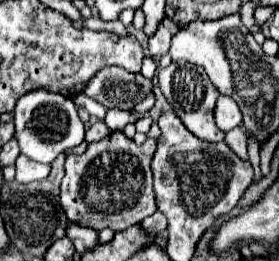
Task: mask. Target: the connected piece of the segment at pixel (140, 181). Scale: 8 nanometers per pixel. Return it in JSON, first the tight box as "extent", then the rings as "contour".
{"extent":[60,132,156,232],"contour":[[[110,132],[108,138],[88,144],[86,152],[66,158],[66,176],[62,180],[60,202],[70,222],[88,226],[94,230],[110,228],[114,232],[126,230],[142,222],[156,212],[152,192],[150,158],[154,156],[154,138],[148,138],[142,146],[134,144],[122,132]]]}

